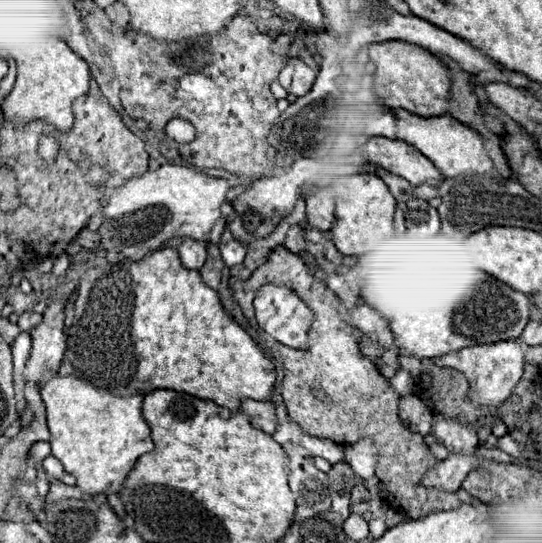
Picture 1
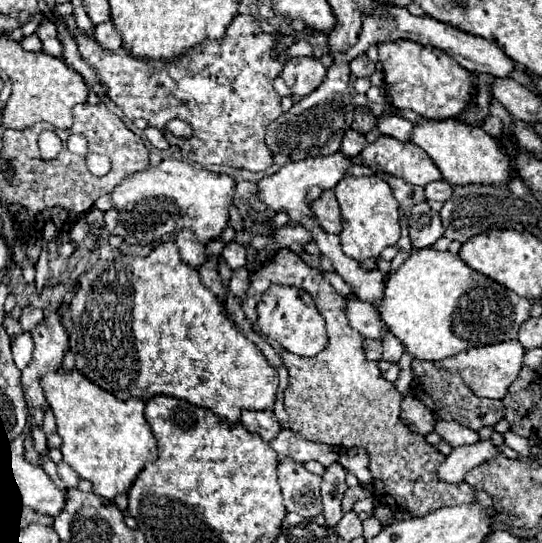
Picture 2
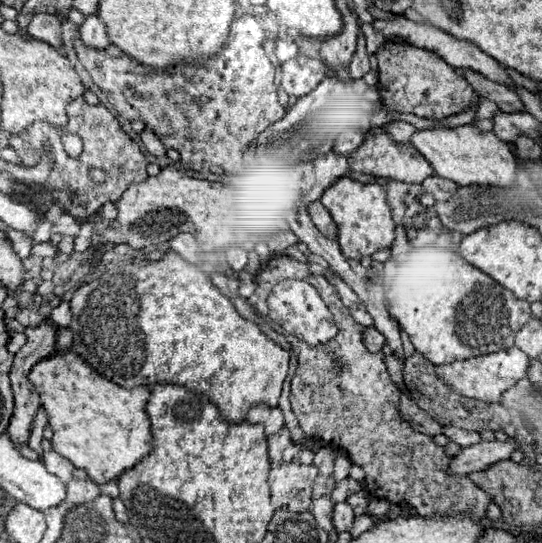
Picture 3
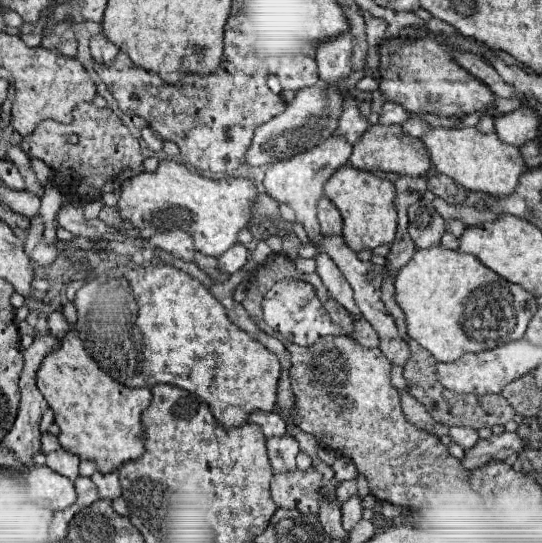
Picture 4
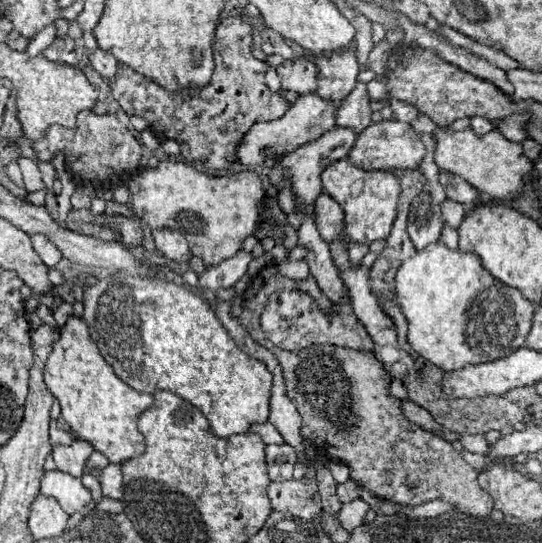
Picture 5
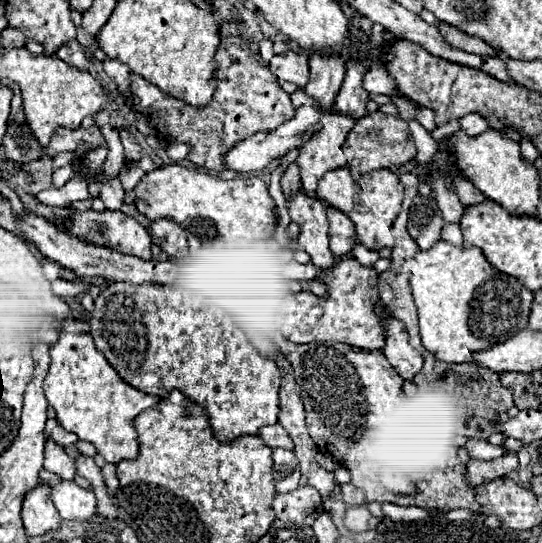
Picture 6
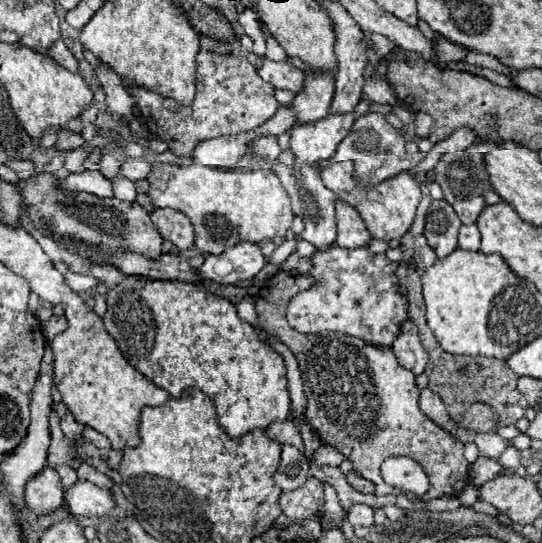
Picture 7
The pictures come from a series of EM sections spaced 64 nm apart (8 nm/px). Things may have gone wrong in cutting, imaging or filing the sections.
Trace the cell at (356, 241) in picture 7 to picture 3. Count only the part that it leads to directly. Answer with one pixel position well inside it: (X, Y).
(322, 218)

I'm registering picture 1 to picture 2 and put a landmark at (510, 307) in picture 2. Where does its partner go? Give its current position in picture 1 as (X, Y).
(516, 304)

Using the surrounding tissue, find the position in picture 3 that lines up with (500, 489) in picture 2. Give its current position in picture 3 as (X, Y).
(505, 490)

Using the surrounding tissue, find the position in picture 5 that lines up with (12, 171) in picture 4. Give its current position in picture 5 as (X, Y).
(16, 173)

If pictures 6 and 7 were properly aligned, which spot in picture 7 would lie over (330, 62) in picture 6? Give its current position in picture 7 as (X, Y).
(322, 69)

